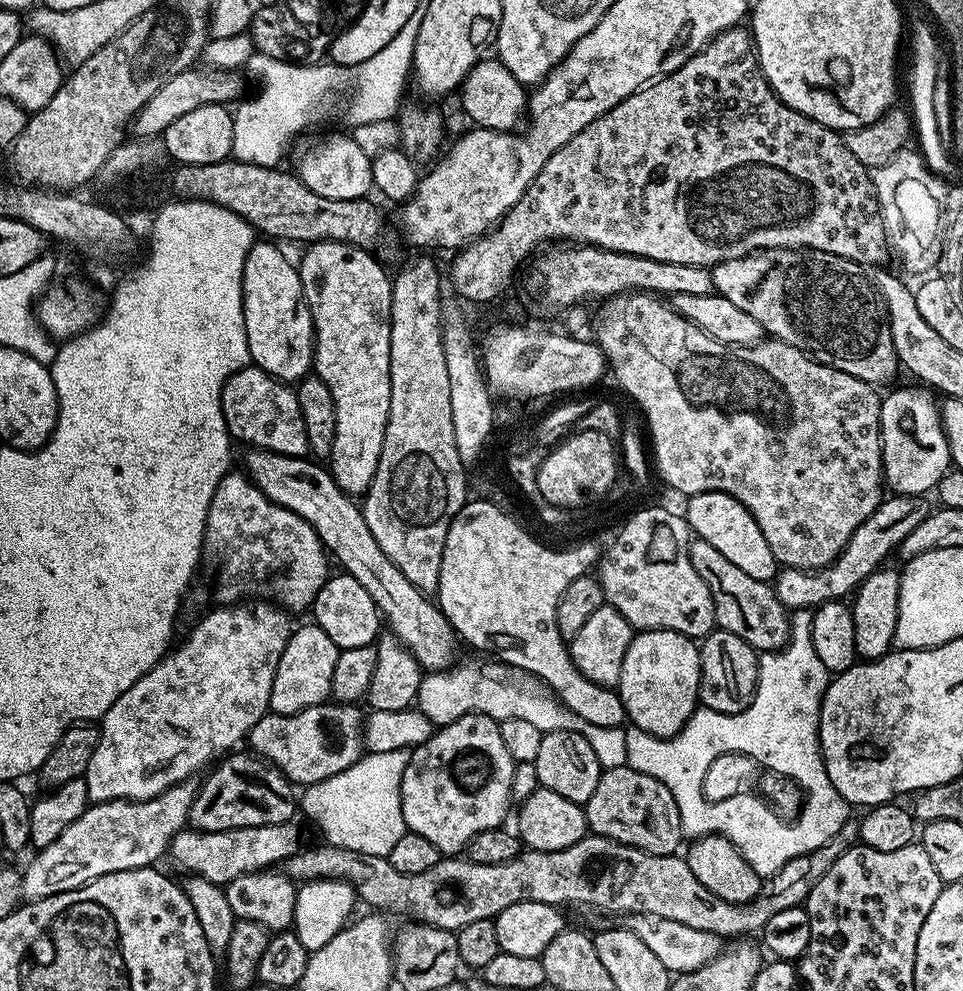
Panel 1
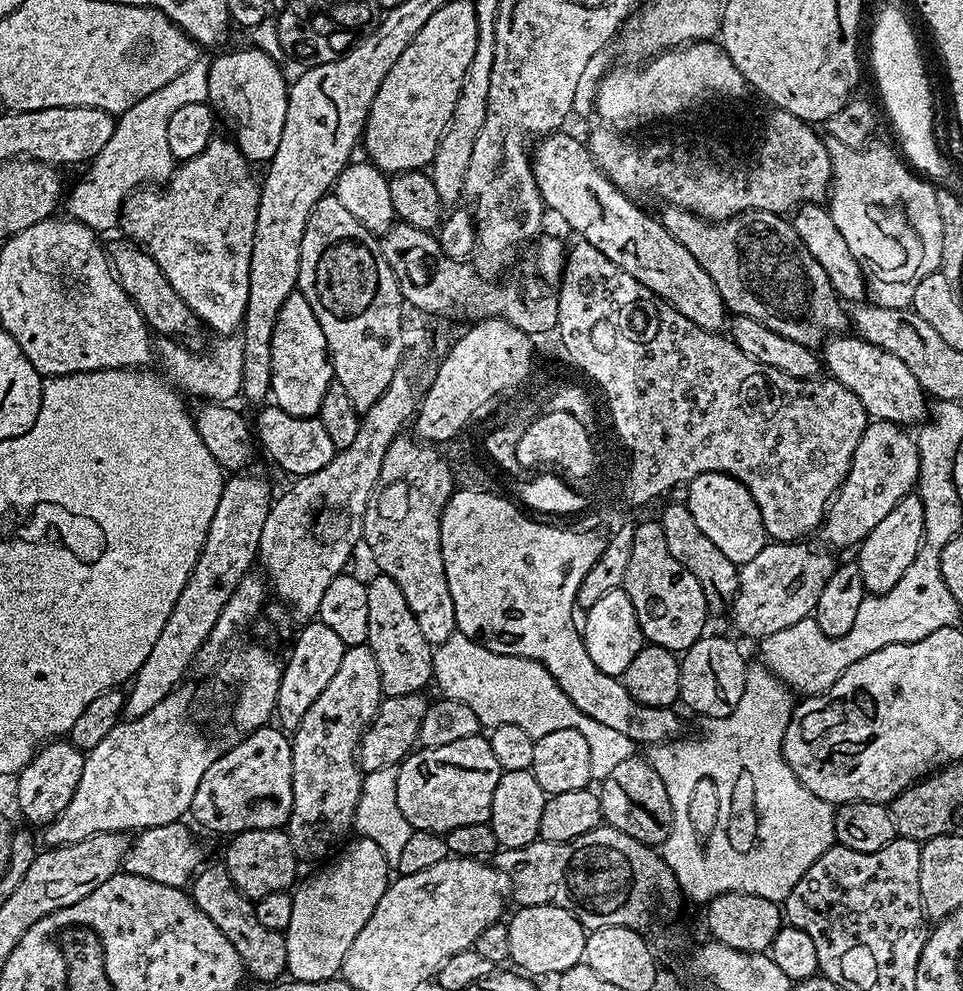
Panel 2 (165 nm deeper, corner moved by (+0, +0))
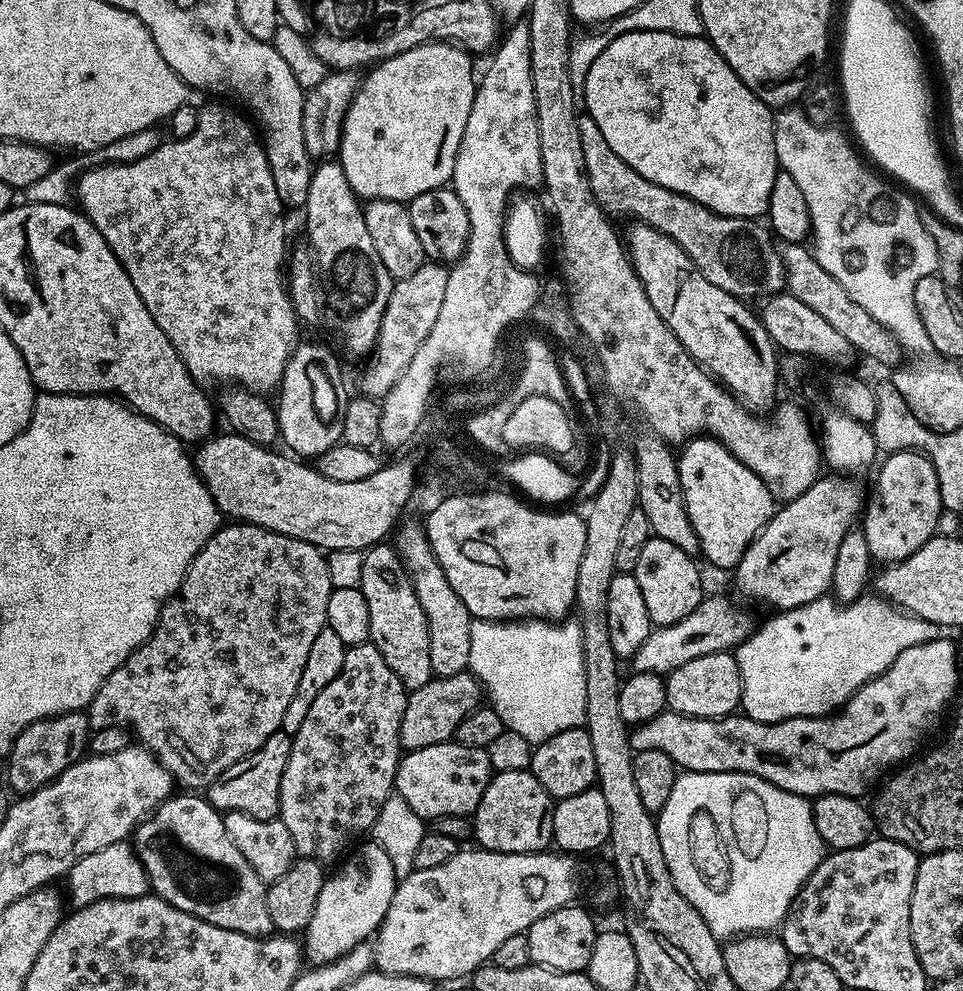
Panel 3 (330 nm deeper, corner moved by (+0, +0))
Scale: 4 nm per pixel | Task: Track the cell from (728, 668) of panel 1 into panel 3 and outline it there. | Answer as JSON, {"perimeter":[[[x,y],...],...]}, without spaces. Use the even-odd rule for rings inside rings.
{"perimeter":[[[715,652],[694,658],[694,662],[686,662],[686,666],[667,673],[664,689],[669,712],[707,720],[733,715],[740,708],[740,671],[736,657],[732,652]]]}

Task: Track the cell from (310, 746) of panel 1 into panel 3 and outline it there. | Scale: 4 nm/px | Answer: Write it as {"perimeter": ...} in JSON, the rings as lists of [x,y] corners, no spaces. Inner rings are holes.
{"perimeter":[[[471,671],[450,674],[426,682],[426,686],[409,691],[404,721],[400,727],[400,747],[404,752],[422,750],[426,746],[447,744],[455,737],[458,722],[475,708],[481,707],[482,689]]]}

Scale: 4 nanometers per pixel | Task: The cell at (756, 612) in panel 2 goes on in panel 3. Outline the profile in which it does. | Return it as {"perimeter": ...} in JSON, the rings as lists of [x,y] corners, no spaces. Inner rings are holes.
{"perimeter":[[[705,595],[682,622],[674,622],[674,626],[656,628],[638,646],[638,650],[630,658],[632,672],[655,672],[667,674],[678,670],[678,666],[686,666],[686,662],[694,662],[694,658],[703,658],[715,652],[732,652],[747,636],[754,631],[752,616],[744,608],[739,608],[732,600],[724,596]]]}

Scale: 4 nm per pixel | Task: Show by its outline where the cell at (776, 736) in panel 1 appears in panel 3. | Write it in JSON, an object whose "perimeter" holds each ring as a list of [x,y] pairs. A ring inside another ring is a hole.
{"perimeter":[[[681,771],[674,782],[674,790],[670,790],[670,798],[666,798],[666,806],[655,817],[658,830],[658,842],[662,842],[662,854],[666,858],[666,866],[674,878],[674,886],[702,914],[702,918],[710,926],[717,938],[735,938],[741,934],[768,932],[783,925],[784,915],[792,905],[798,890],[810,878],[810,874],[826,855],[826,845],[818,834],[818,826],[812,817],[811,799],[795,796],[781,788],[775,788],[757,776],[747,776],[741,772],[686,772]],[[696,808],[706,814],[714,813],[720,821],[720,829],[727,840],[736,840],[736,884],[732,884],[732,892],[724,892],[724,896],[716,896],[716,892],[708,892],[700,880],[696,880],[696,872],[692,872],[692,864],[688,864],[688,840],[684,840],[684,828],[688,828],[688,812],[696,812]]]}

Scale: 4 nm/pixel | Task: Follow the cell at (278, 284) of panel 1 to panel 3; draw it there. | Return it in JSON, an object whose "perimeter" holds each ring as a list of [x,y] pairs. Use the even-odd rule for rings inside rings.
{"perimeter":[[[304,339],[297,343],[286,362],[278,395],[280,404],[275,405],[275,410],[280,427],[279,439],[282,444],[284,440],[283,447],[289,453],[300,458],[315,458],[341,443],[342,422],[346,419],[350,391],[344,385],[344,372],[340,369],[339,358],[326,345]]]}

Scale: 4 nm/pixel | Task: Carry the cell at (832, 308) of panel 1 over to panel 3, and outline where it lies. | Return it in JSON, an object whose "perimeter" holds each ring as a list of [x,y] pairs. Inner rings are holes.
{"perimeter":[[[587,114],[580,116],[578,134],[582,138],[582,158],[586,158],[590,190],[594,190],[595,200],[609,217],[632,216],[628,218],[666,234],[682,246],[684,253],[694,262],[694,266],[698,266],[698,270],[702,270],[702,274],[706,274],[709,282],[714,282],[718,290],[726,290],[734,297],[767,298],[775,296],[785,287],[780,248],[773,233],[759,219],[747,220],[741,216],[711,212],[706,206],[674,190],[666,190],[642,178],[638,170],[626,166],[626,162],[622,162],[622,158],[606,146],[606,138],[602,138],[598,122]]]}

